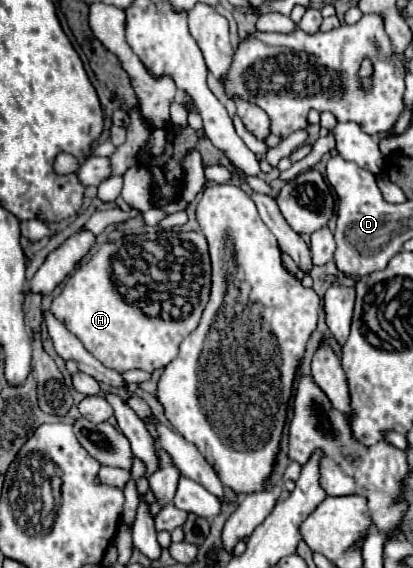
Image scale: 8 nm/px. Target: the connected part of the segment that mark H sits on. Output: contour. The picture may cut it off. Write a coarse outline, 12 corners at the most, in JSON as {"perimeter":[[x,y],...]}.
{"perimeter":[[155,232],[171,252],[171,302],[143,312],[115,292],[99,246],[51,302],[85,350],[117,372],[177,356],[209,302],[201,232]]}

